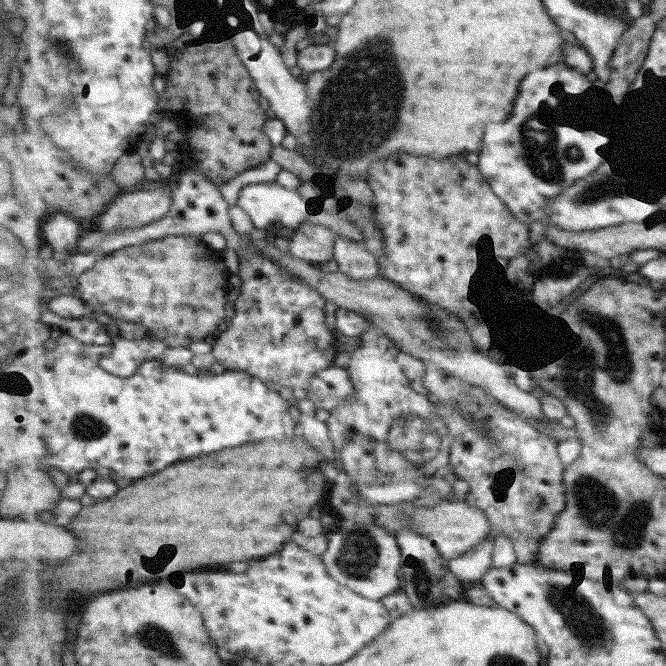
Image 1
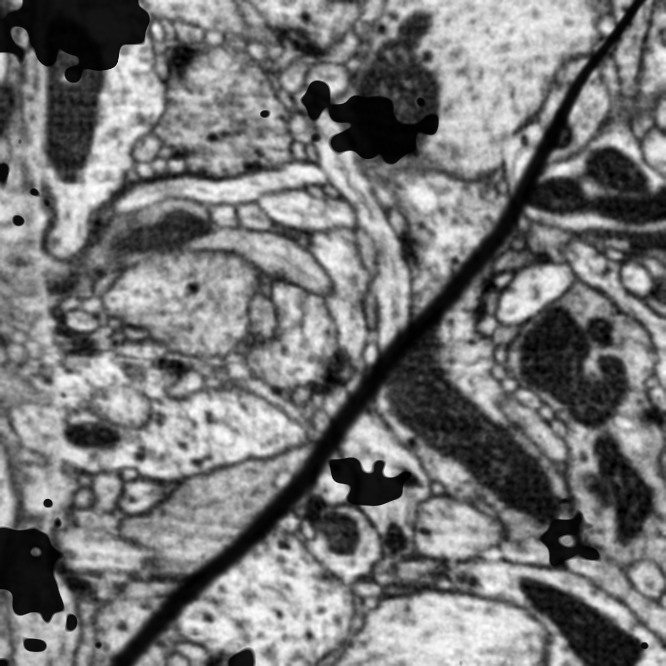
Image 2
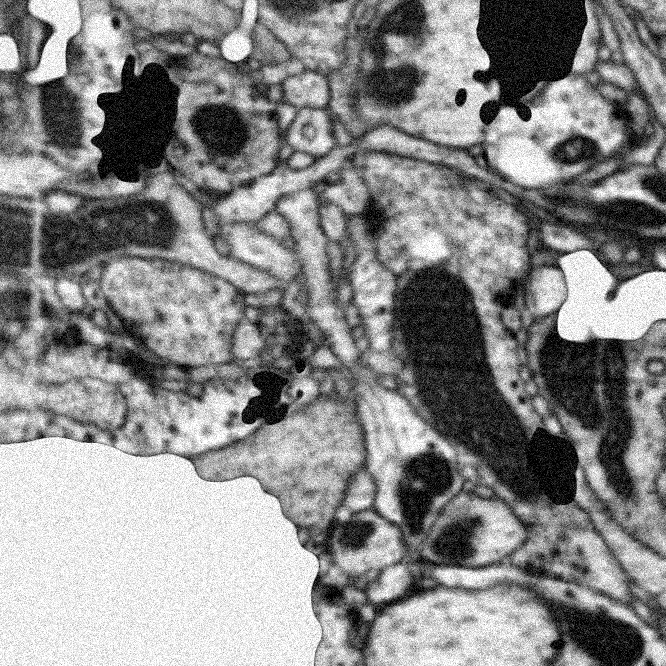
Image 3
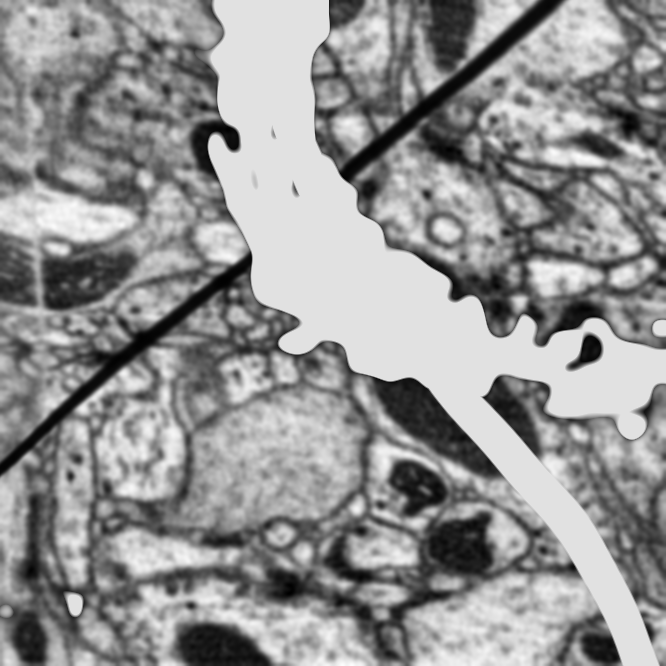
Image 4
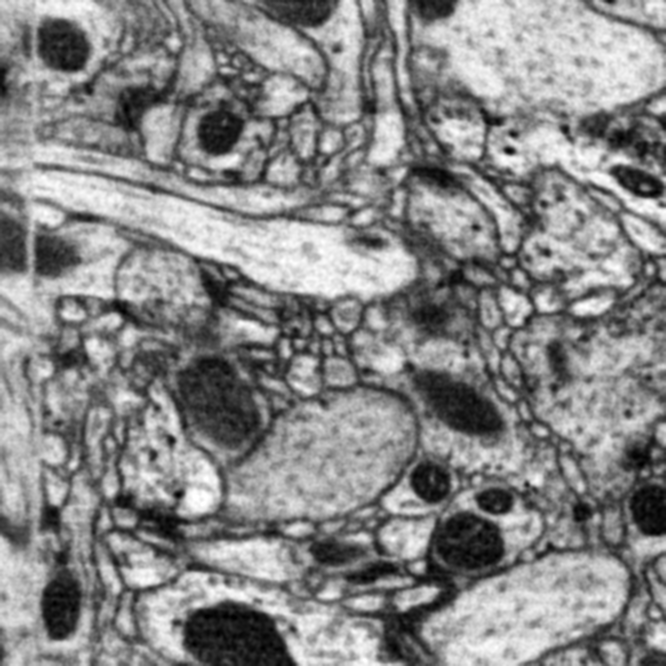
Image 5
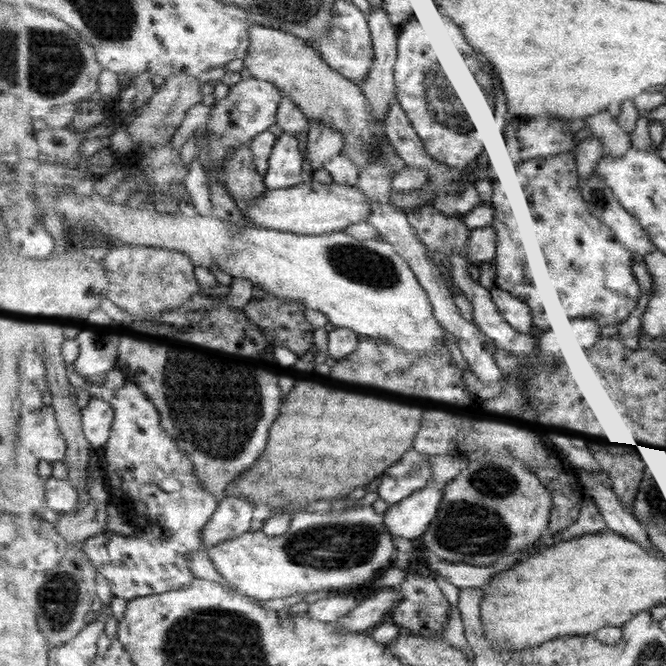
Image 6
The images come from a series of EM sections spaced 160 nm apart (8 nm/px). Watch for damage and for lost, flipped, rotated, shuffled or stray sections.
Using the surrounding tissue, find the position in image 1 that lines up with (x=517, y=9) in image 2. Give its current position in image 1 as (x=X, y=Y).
(x=500, y=11)

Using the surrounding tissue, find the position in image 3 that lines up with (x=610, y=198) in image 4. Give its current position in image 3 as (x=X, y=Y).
(x=608, y=211)

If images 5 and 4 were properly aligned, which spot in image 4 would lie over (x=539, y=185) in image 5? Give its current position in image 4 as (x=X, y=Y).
(x=535, y=165)

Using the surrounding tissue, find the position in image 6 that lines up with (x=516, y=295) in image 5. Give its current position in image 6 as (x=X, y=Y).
(x=503, y=318)

